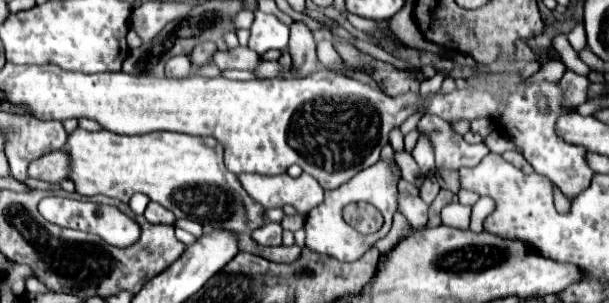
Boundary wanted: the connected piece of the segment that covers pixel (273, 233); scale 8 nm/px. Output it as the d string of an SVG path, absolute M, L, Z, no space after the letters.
M266 223L252 233L252 239L264 247L278 247L282 245L282 227L280 223Z

